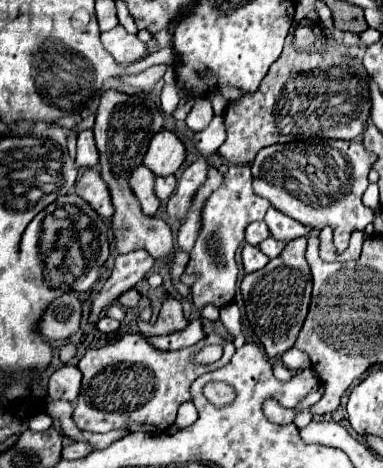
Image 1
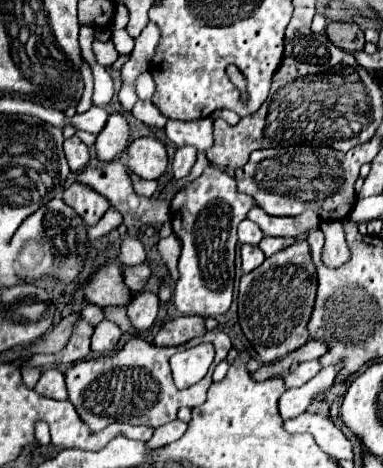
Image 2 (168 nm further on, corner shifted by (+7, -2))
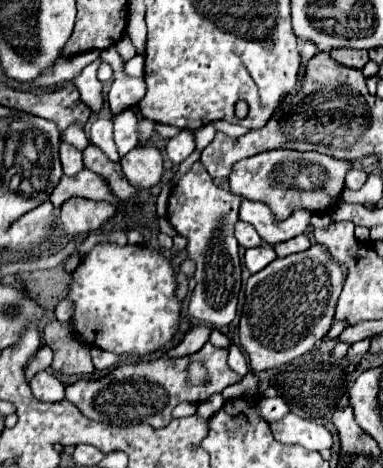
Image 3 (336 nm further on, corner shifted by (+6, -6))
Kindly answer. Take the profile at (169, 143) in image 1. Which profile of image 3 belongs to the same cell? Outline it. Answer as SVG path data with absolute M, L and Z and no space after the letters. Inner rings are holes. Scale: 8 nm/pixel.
M154 146L134 148L122 158L122 170L138 190L152 188L162 178L162 154Z

